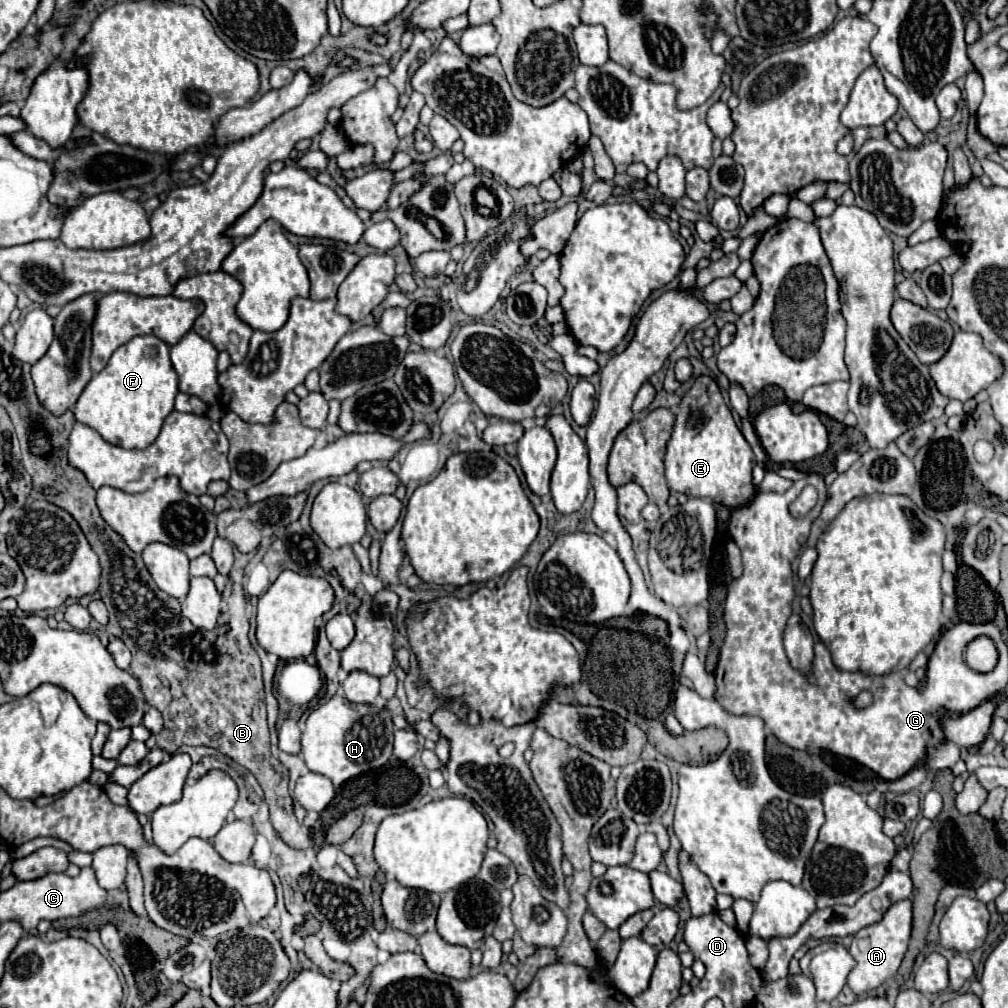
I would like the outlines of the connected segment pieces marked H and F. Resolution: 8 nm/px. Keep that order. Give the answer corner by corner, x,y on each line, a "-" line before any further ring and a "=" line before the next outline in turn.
334,695
324,705
314,709
306,719
302,733
302,757
310,771
326,775
334,787
344,781
382,767
392,757
394,723
392,715
376,705
350,703
342,695
=
136,335
114,351
108,365
100,373
92,375
90,383
76,401
74,417
76,421
96,429
106,443
120,445
124,449
146,449
156,441
164,419
174,409
176,393
178,393
178,375
170,361
170,345
154,335

